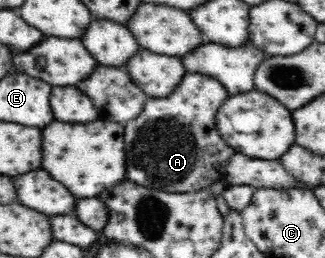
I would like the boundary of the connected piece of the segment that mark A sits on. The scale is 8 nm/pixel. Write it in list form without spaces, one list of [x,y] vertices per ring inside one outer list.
[[[190,73],[172,96],[150,99],[134,121],[125,123],[128,179],[166,192],[192,192],[228,180],[226,165],[237,151],[224,141],[216,125],[218,109],[228,97],[222,81]]]

